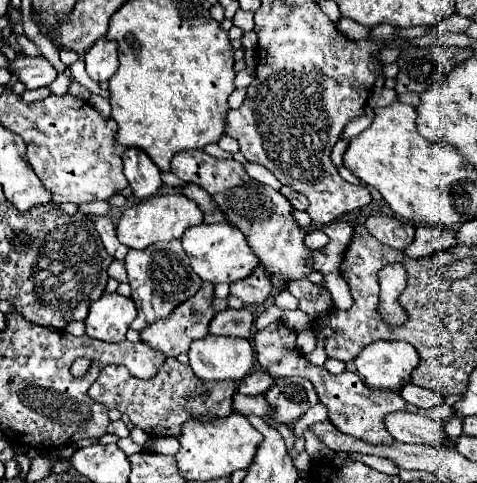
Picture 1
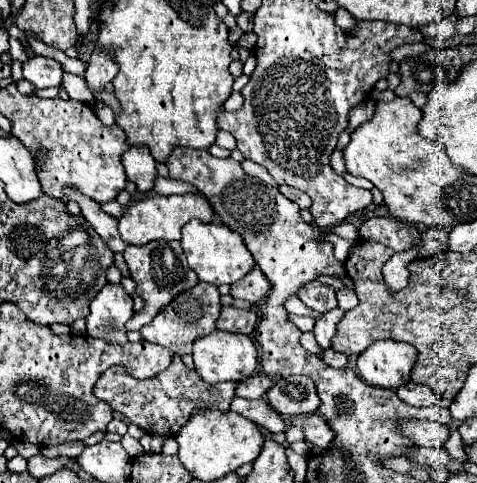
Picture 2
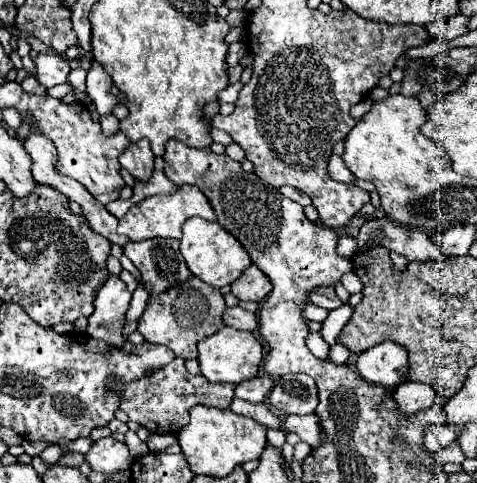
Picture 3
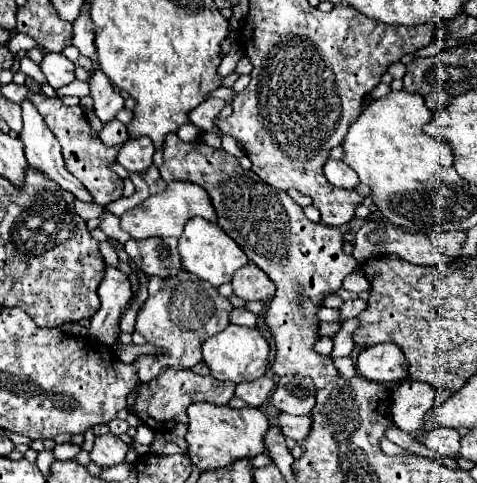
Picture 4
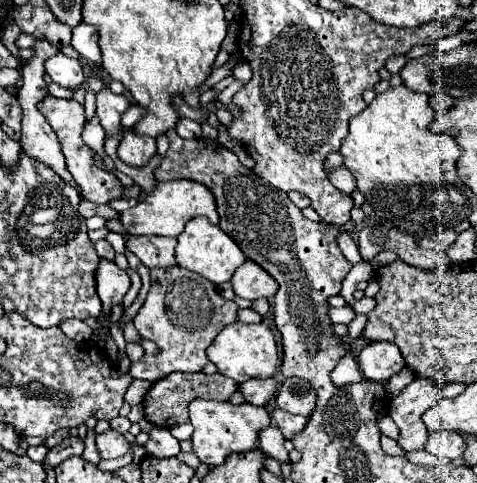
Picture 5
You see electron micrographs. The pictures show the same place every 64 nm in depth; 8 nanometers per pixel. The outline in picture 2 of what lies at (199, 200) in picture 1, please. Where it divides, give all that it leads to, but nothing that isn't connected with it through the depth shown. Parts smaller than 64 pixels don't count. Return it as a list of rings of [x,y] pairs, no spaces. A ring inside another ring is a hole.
[[[158,176],[156,180],[156,186],[154,186],[154,192],[156,194],[200,194],[198,188],[194,188],[192,184],[186,184],[186,182],[176,182],[172,178],[162,178]]]

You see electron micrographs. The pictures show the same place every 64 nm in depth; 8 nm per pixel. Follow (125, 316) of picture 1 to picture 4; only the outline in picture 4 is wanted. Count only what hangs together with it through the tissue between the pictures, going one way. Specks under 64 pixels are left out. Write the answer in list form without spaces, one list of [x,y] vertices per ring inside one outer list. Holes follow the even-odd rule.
[[[108,266],[104,280],[98,288],[98,298],[100,298],[100,310],[90,318],[88,326],[90,338],[108,346],[116,346],[120,334],[122,310],[132,298],[132,288],[128,278],[120,270]]]

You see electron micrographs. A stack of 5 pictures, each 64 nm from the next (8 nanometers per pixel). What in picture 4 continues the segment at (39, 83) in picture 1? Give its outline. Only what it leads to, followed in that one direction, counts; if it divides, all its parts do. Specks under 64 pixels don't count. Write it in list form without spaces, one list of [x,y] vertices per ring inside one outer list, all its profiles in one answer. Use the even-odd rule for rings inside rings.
[[[56,52],[44,54],[44,58],[40,62],[40,70],[44,72],[46,82],[52,88],[60,88],[74,80],[74,62],[70,62],[66,56],[56,54]]]

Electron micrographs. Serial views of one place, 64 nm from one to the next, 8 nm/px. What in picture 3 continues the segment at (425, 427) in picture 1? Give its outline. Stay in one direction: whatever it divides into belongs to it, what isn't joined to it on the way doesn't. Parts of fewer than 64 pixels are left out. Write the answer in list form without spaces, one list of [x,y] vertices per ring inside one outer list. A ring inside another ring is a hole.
[[[426,426],[424,428],[424,446],[430,452],[442,452],[452,440],[456,440],[456,432],[450,426]]]

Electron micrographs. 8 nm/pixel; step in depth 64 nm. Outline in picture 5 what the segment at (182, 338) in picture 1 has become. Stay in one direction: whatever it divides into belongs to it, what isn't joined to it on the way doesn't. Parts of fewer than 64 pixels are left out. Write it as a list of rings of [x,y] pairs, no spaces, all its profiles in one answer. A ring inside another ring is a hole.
[[[172,266],[168,270],[152,268],[150,270],[150,292],[134,318],[138,334],[146,340],[152,340],[162,352],[156,356],[146,356],[140,360],[140,366],[130,366],[130,374],[140,380],[156,382],[172,372],[200,372],[208,364],[206,348],[212,344],[216,334],[236,320],[238,306],[232,300],[220,296],[218,288],[196,276],[194,272]]]

